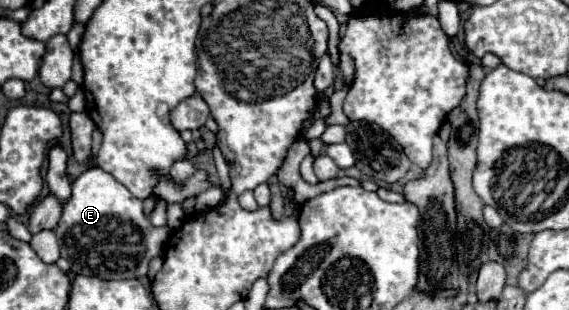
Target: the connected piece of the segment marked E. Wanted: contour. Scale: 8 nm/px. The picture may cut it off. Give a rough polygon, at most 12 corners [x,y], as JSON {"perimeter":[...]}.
{"perimeter":[[101,168],[73,182],[55,234],[73,272],[145,276],[167,228]]}

